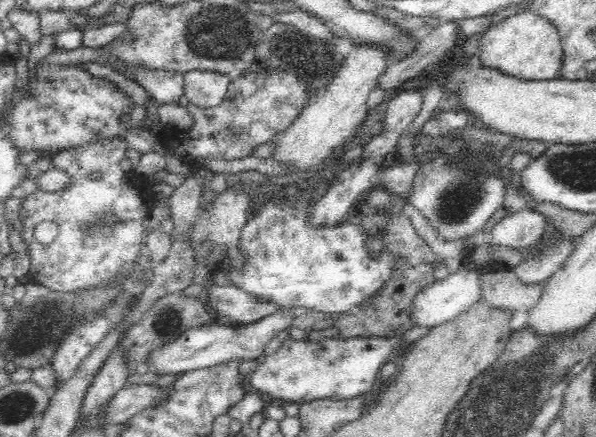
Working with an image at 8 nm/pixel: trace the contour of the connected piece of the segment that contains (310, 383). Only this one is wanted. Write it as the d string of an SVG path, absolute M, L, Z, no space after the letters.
M288 337L281 342L279 350L269 354L257 370L246 376L254 390L260 392L266 399L287 400L287 402L313 402L315 400L332 398L337 402L351 400L361 393L372 390L376 381L381 381L379 371L387 363L388 357L393 352L392 340L383 337L351 337L351 338L326 338L318 341L294 340Z

